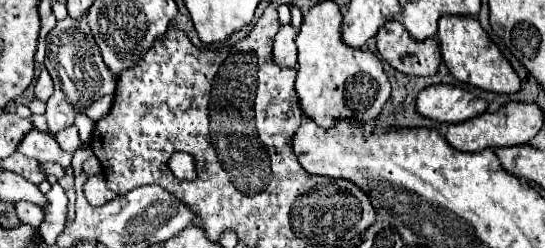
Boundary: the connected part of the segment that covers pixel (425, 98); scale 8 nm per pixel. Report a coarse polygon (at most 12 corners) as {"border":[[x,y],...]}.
{"border":[[457,86],[419,92],[415,110],[441,124],[483,114],[487,102]]}

